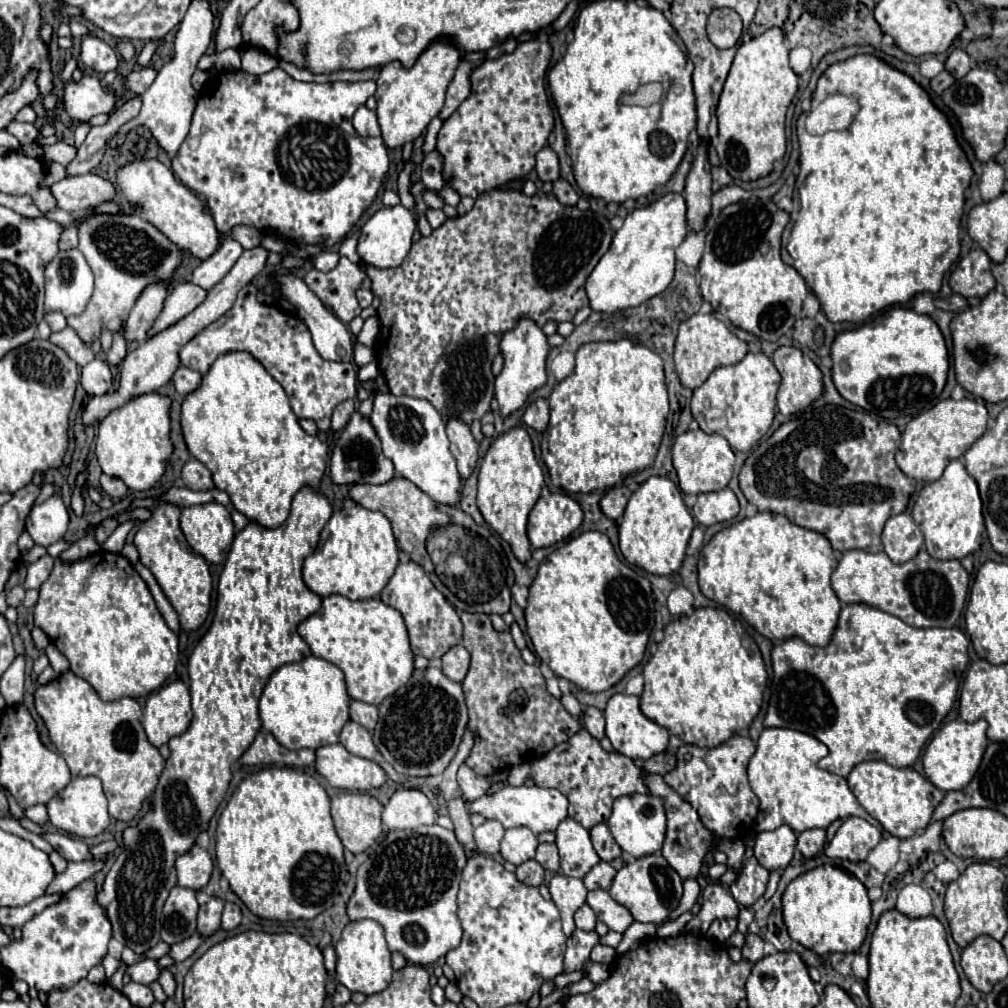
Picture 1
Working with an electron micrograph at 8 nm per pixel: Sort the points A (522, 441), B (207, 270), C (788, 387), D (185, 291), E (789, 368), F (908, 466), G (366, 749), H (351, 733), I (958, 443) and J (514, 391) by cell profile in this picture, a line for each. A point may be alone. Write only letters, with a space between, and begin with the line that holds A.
A
B
C E
D
F I
G H
J

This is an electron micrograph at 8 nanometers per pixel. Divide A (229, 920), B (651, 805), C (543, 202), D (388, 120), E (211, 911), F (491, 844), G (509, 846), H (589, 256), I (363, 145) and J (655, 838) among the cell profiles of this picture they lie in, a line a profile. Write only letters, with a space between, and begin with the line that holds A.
A
B J
C H
D
E
F
G
I

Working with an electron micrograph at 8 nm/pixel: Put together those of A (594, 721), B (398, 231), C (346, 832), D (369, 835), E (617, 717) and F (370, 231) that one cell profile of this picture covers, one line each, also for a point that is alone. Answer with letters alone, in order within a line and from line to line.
A
B F
C D
E

